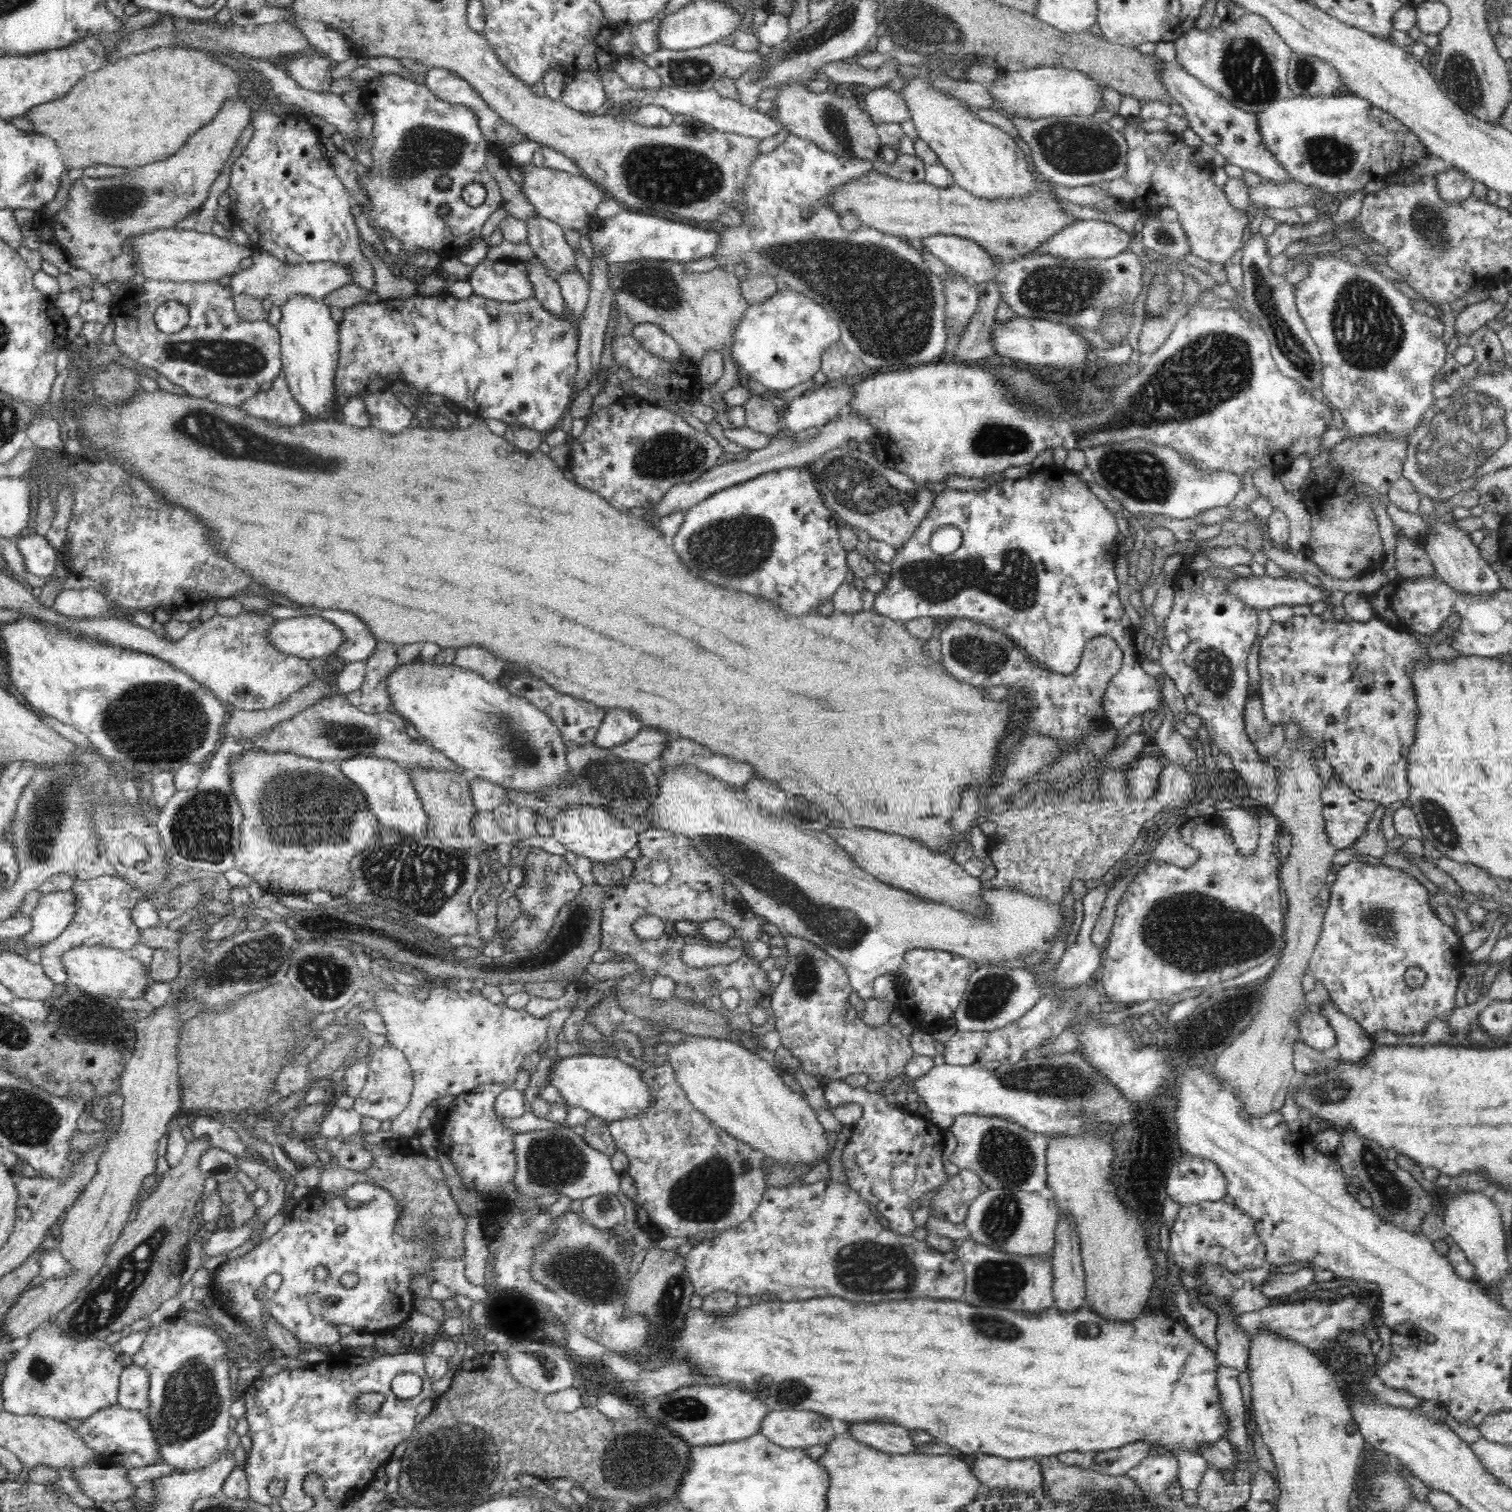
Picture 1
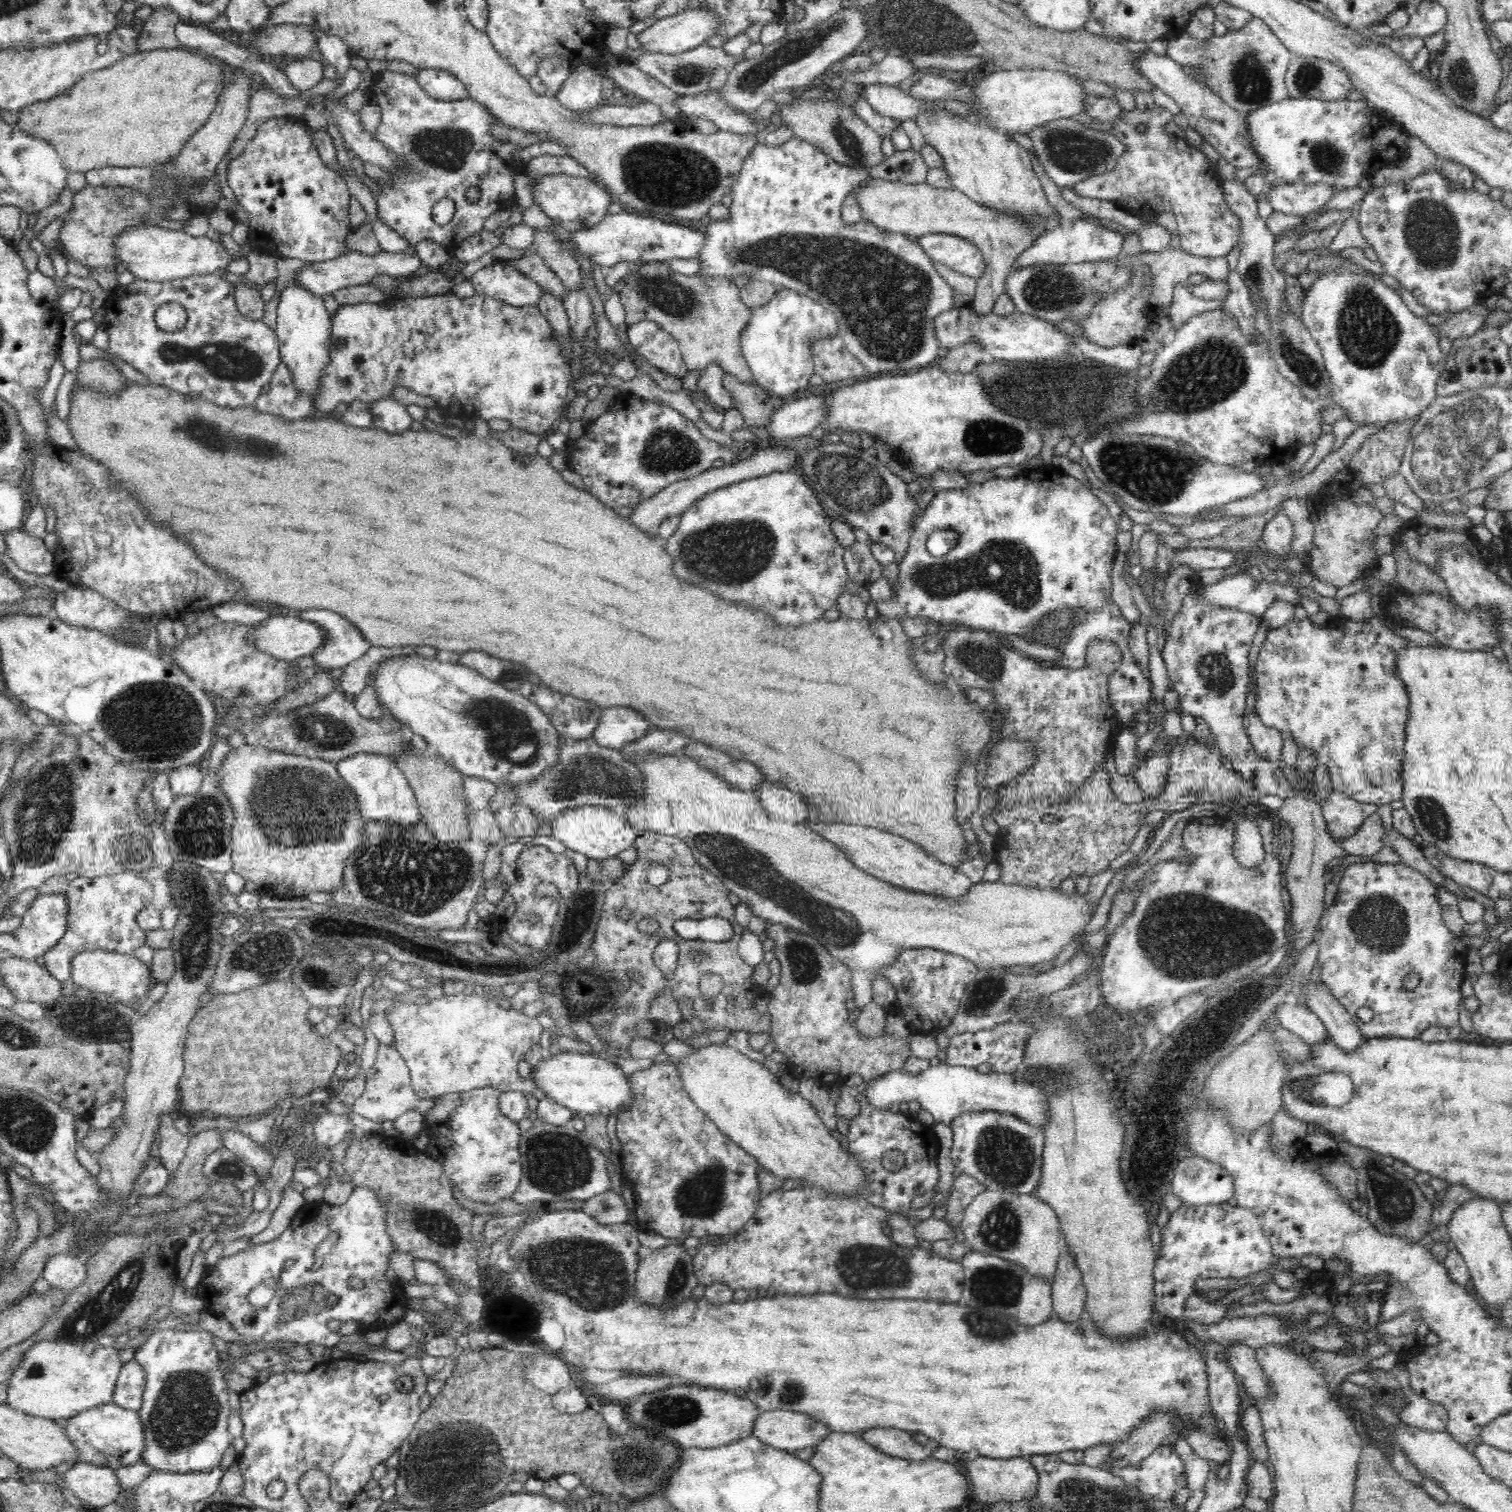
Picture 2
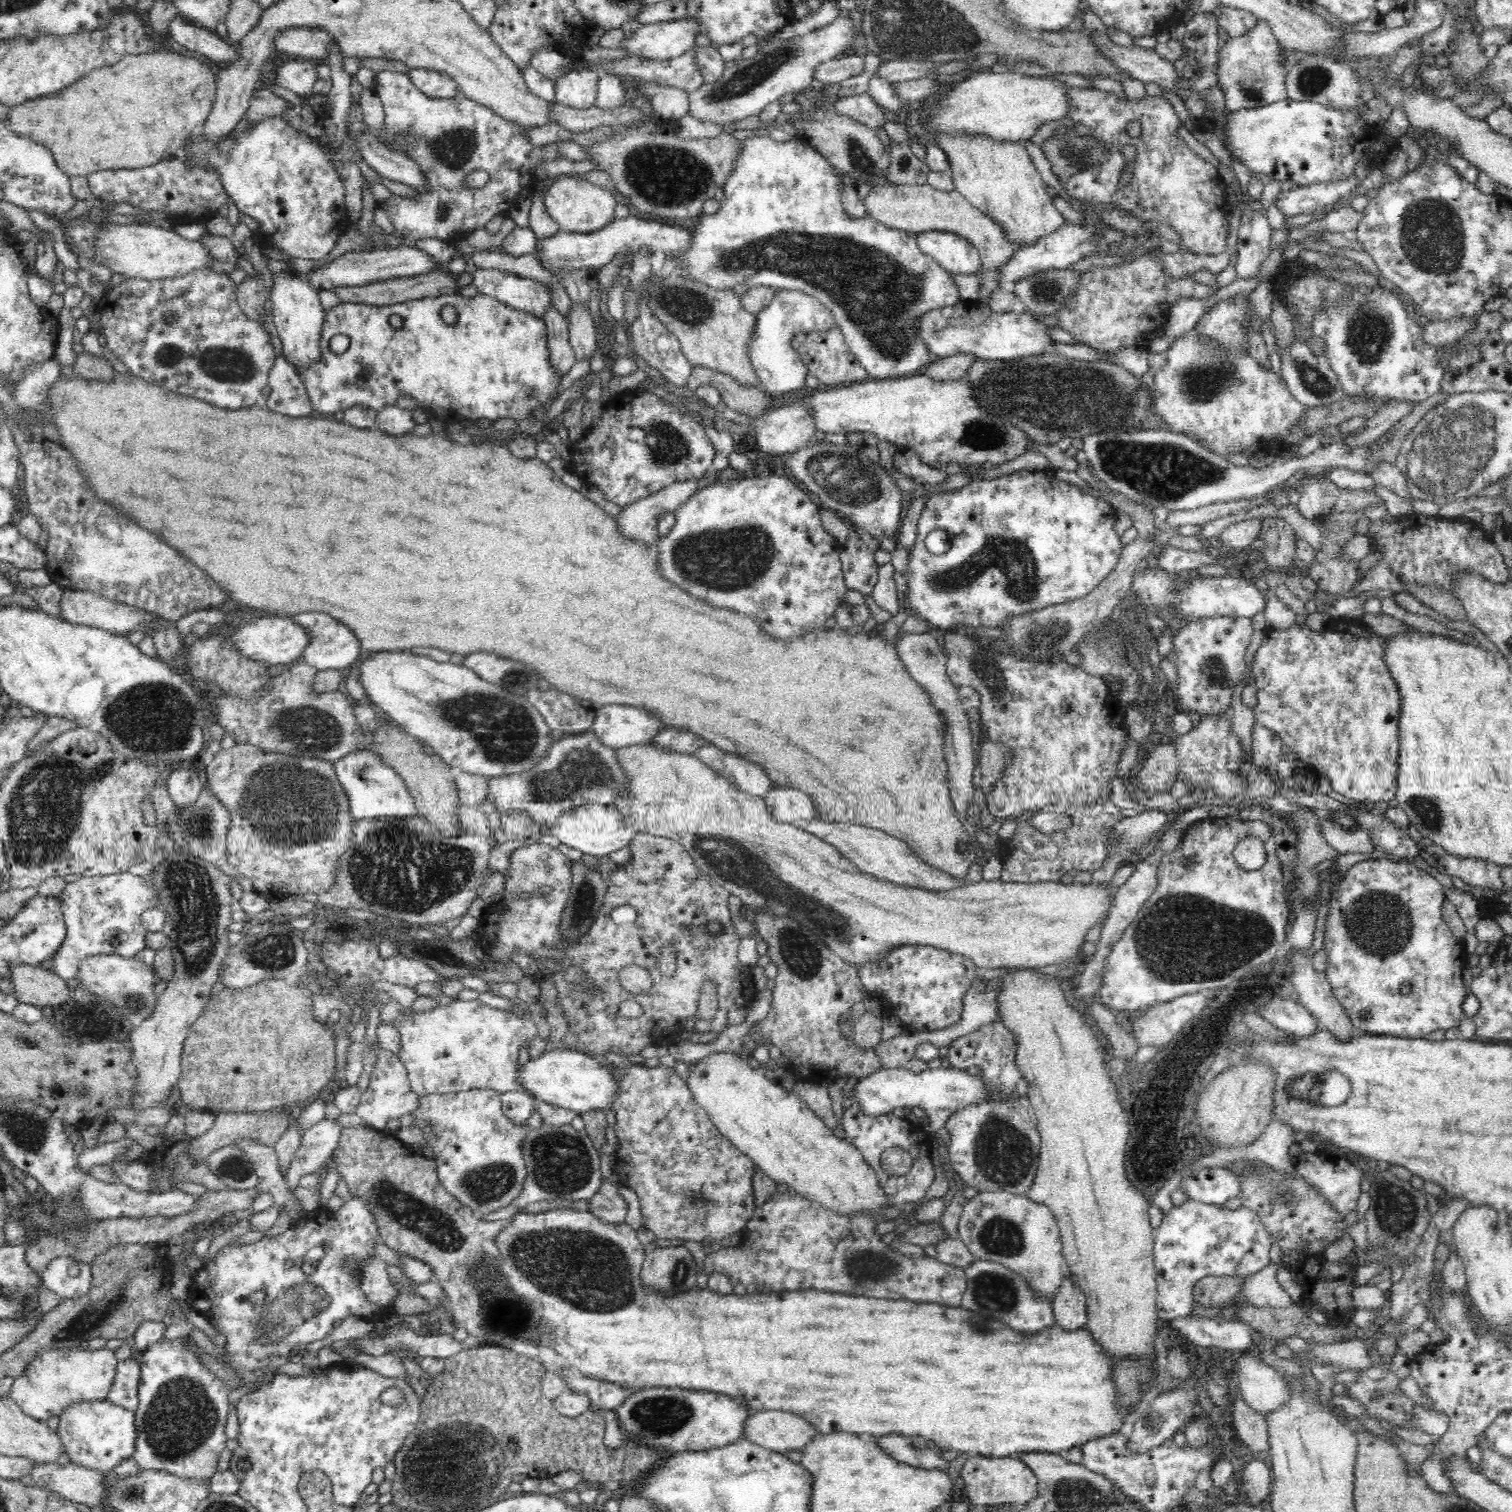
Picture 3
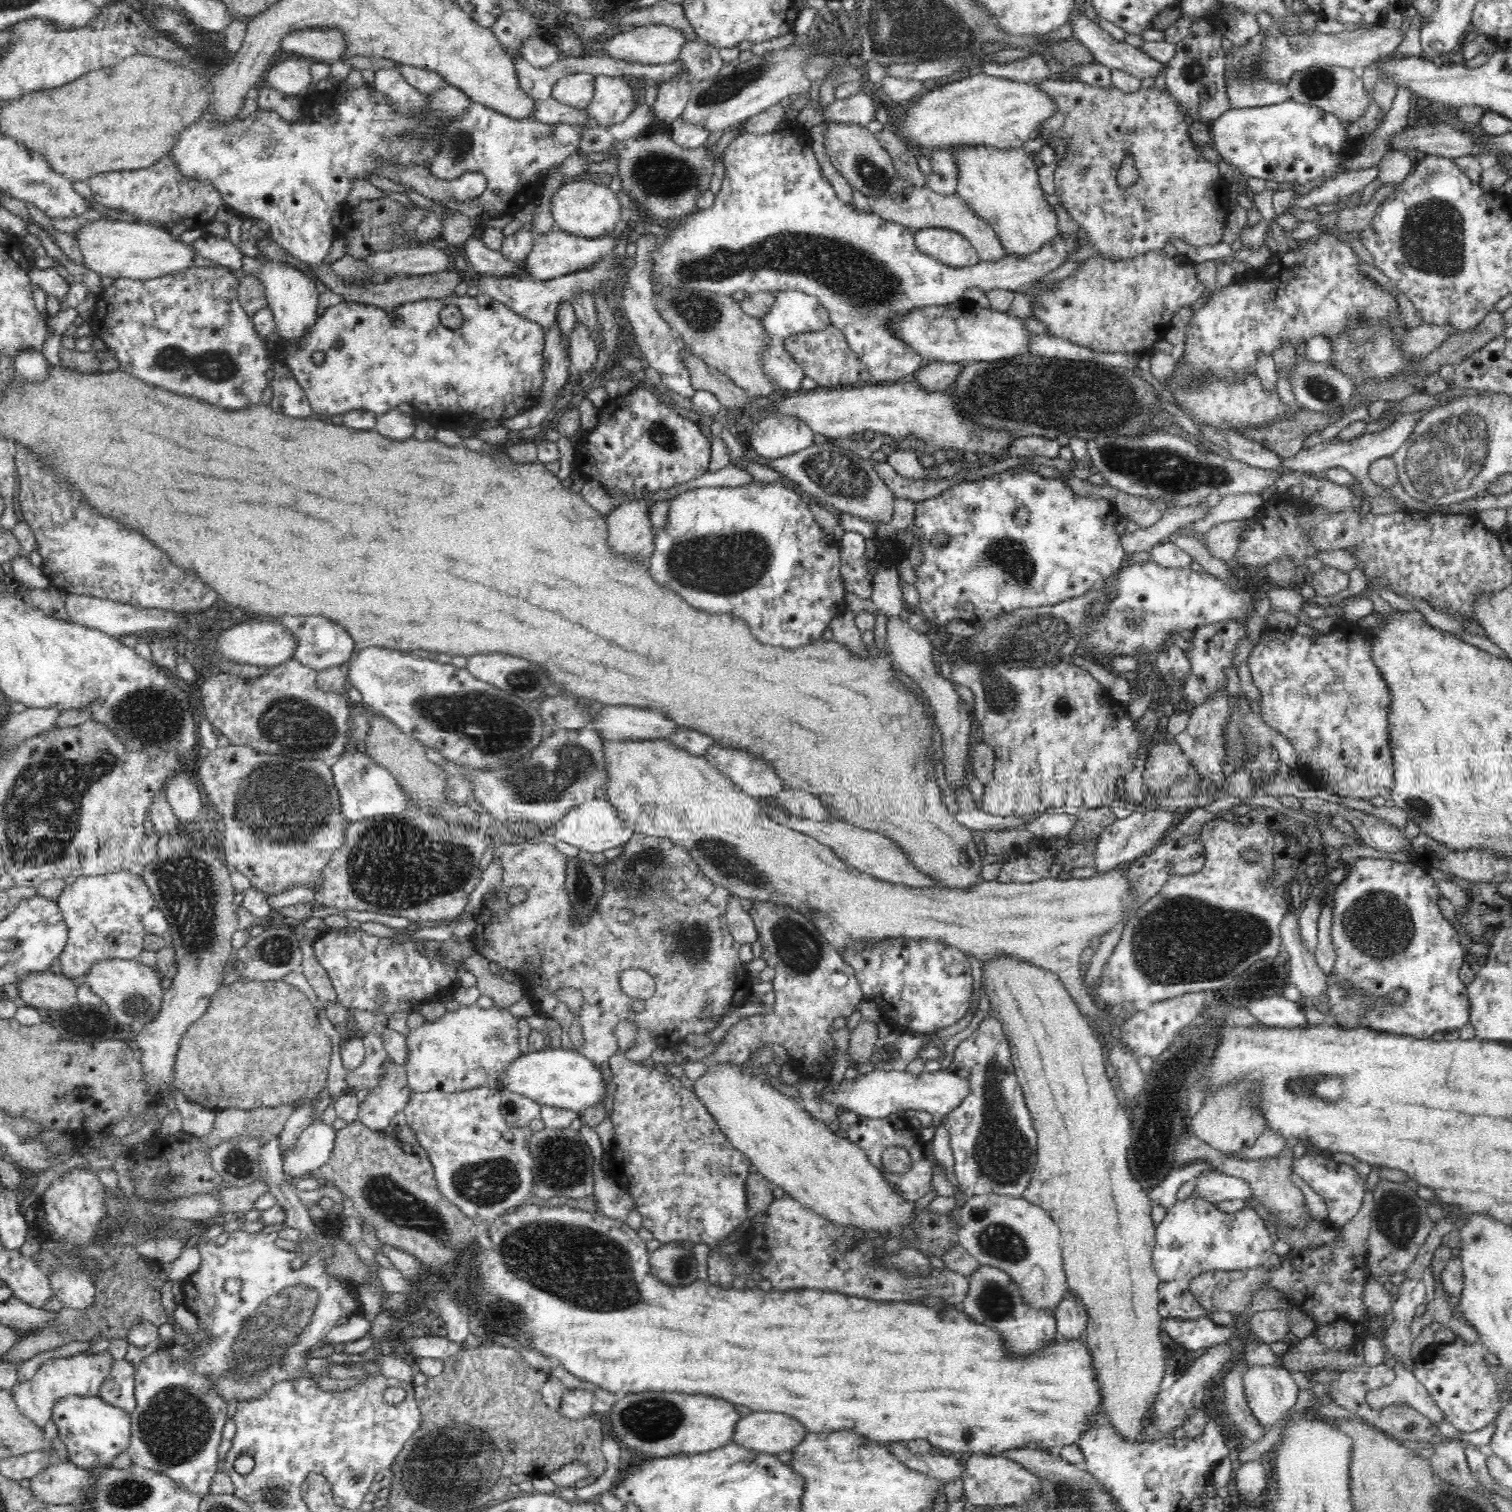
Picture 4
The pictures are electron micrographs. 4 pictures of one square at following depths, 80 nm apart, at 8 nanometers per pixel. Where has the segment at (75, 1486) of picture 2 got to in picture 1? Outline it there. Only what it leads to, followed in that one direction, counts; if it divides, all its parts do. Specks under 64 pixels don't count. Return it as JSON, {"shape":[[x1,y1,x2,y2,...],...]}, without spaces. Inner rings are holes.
{"shape":[[94,1464,76,1468,73,1470,73,1478,78,1488,100,1505,108,1506,136,1494,136,1486,130,1482,128,1470,122,1465,103,1467]]}

